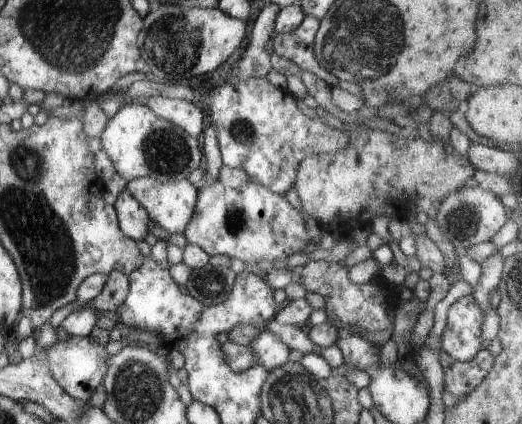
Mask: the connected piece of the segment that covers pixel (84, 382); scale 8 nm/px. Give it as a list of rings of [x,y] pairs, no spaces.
[[[68,336],[64,341],[57,340],[53,345],[47,346],[46,361],[50,374],[71,397],[86,402],[93,395],[95,389],[103,383],[108,368],[109,353],[104,345],[94,341],[91,336]]]

